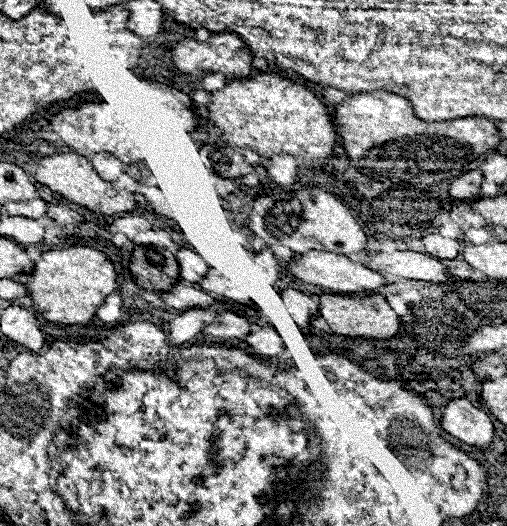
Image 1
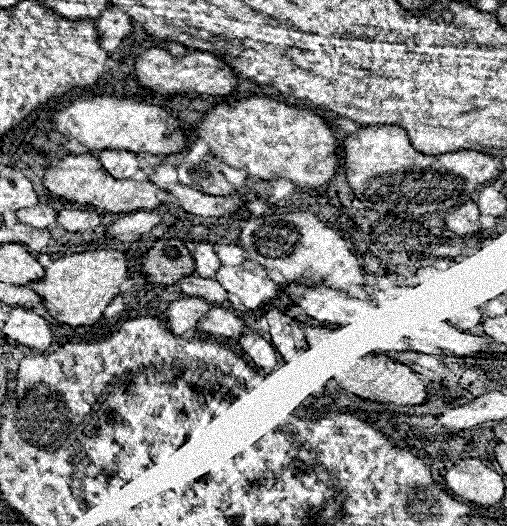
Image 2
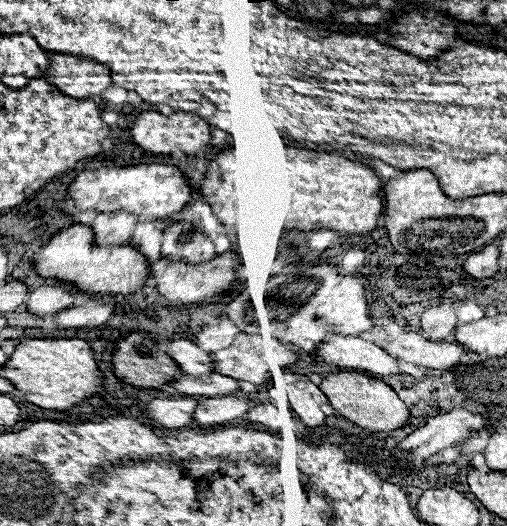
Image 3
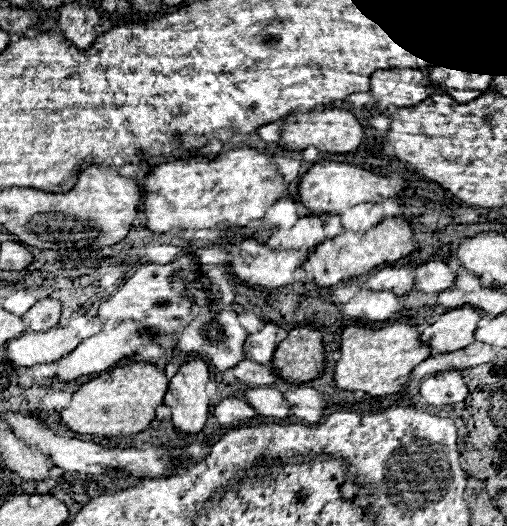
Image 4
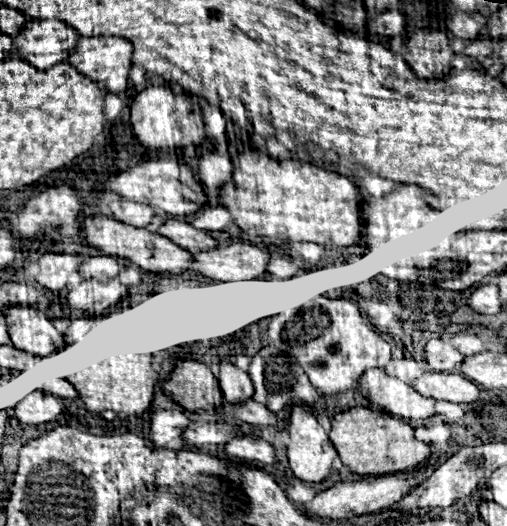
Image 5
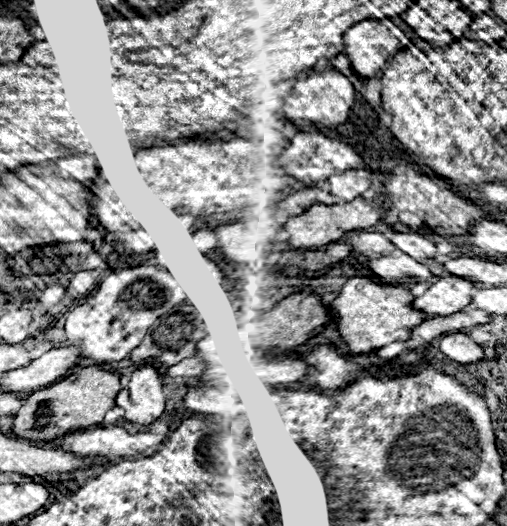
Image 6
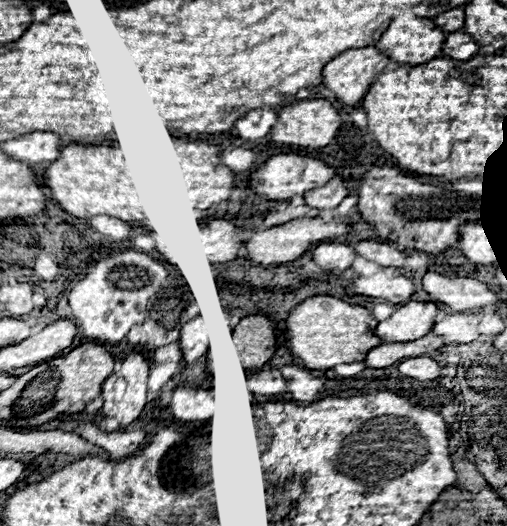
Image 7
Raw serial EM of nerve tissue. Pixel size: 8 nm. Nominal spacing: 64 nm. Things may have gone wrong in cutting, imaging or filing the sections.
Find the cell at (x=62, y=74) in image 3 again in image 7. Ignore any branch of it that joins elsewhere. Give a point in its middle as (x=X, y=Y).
(x=350, y=75)

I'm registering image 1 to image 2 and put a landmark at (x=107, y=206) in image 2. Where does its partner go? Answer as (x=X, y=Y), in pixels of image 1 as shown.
(x=97, y=204)

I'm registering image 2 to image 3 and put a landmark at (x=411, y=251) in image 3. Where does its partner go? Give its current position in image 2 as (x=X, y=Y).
(x=389, y=205)

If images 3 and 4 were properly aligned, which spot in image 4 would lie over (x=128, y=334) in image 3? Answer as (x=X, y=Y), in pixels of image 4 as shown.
(x=316, y=323)

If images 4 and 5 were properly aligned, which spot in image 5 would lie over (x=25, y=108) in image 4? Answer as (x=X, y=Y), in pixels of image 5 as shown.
(x=478, y=137)

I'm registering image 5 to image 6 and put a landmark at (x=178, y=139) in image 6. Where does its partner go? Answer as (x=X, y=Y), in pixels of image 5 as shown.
(x=321, y=162)

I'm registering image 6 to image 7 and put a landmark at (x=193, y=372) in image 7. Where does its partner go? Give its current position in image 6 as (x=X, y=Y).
(x=211, y=381)

